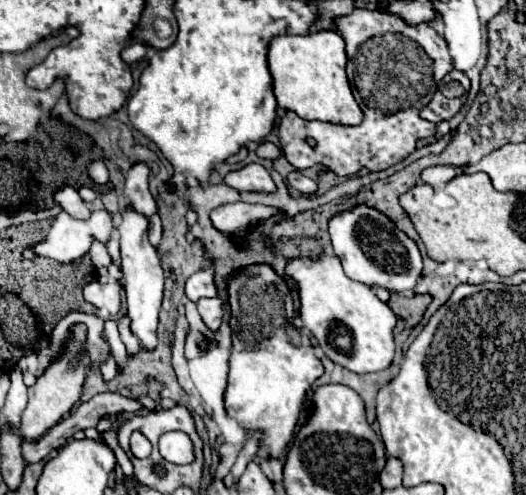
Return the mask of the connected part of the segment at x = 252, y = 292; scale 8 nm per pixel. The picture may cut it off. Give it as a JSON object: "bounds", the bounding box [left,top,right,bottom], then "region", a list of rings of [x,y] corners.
{"bounds":[225,263,323,459],"region":[[[257,263],[233,271],[227,281],[229,307],[231,307],[231,359],[229,359],[229,385],[225,391],[225,411],[245,431],[261,431],[261,447],[271,459],[283,457],[303,399],[317,377],[323,375],[323,365],[315,357],[309,337],[291,327],[295,319],[293,295],[283,277],[269,265]]]}

